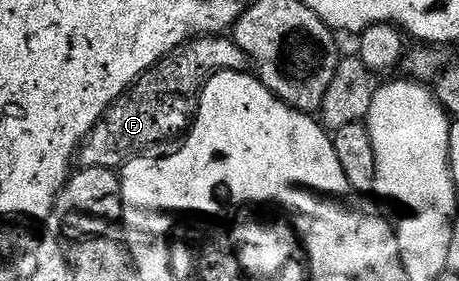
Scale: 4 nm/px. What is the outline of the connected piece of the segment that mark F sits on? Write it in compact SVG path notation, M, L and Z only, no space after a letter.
M197 36L183 43L169 57L155 63L120 98L107 108L104 116L85 137L79 151L82 167L117 170L132 158L144 155L152 146L168 140L172 134L184 135L197 117L201 89L219 70L244 71L249 57L229 36Z

